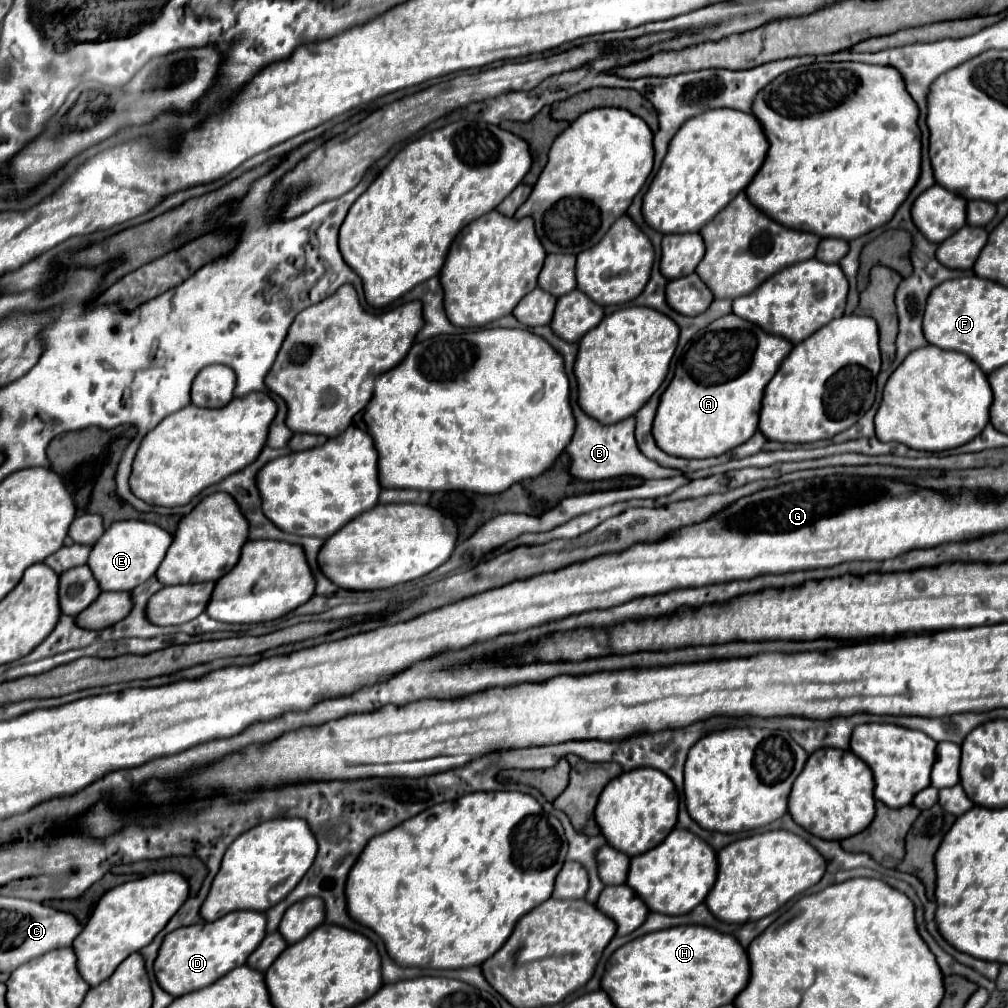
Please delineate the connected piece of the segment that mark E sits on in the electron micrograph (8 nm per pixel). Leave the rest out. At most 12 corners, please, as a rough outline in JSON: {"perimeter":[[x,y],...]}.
{"perimeter":[[117,521],[87,565],[103,591],[153,577],[173,535],[145,521]]}

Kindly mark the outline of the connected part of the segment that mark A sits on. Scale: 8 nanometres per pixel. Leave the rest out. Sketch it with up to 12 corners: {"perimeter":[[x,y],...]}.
{"perimeter":[[723,315],[687,345],[659,449],[719,457],[759,427],[785,337]]}

